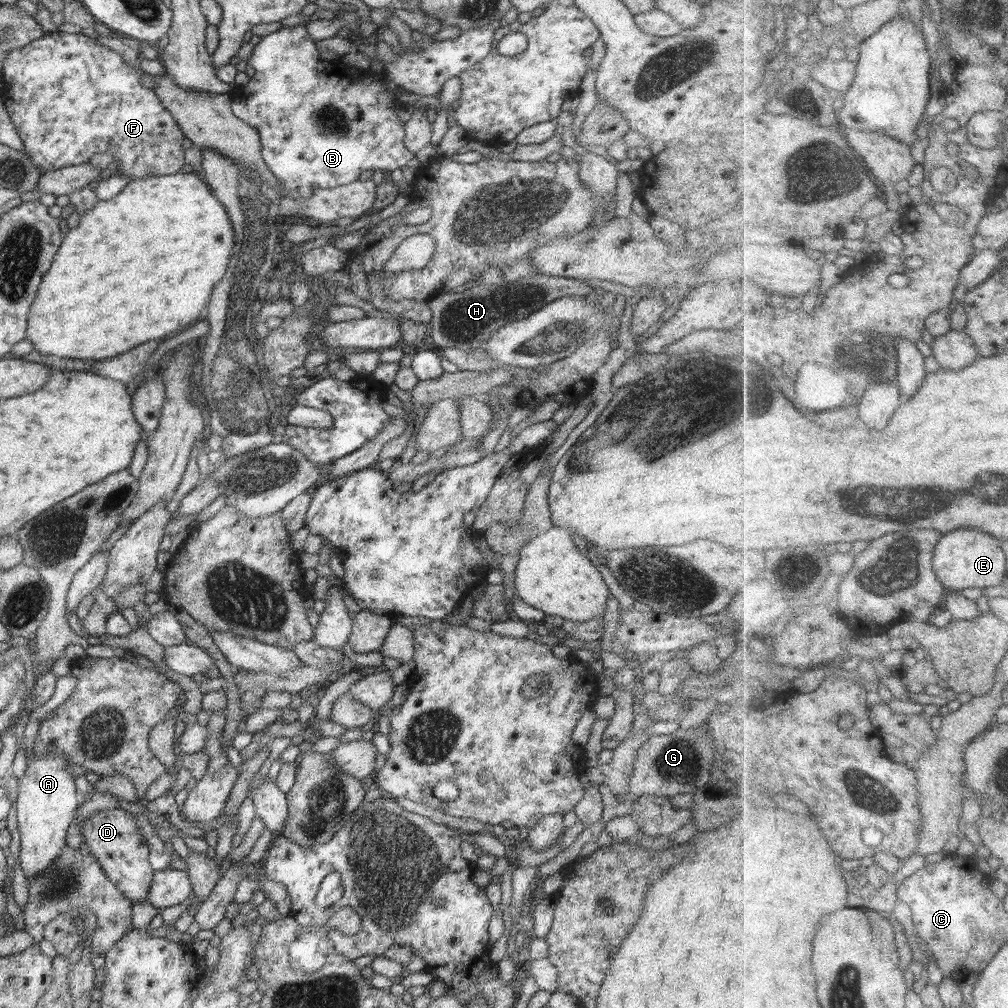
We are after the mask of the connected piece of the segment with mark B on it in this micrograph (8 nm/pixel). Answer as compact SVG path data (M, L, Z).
M495 20L483 28L461 32L456 38L432 41L421 51L396 54L391 62L383 62L380 78L371 70L352 66L347 66L346 76L340 74L335 61L323 61L320 58L317 40L308 34L304 24L283 26L278 31L261 37L255 45L254 53L247 62L255 72L247 85L235 88L231 110L234 116L255 128L260 135L264 162L273 176L282 182L280 195L292 200L304 200L310 198L316 189L334 188L354 182L366 170L385 173L410 164L414 156L404 146L405 130L396 112L402 105L392 98L392 94L404 91L420 96L438 96L446 80L457 77L491 51L498 26L500 20Z

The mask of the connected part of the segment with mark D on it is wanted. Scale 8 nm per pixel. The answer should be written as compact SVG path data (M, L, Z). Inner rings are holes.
M108 808L92 814L82 824L82 841L90 847L92 857L96 857L106 877L110 879L126 898L132 902L147 901L153 873L149 864L150 846L144 842L138 826L138 820L132 812L122 808Z

